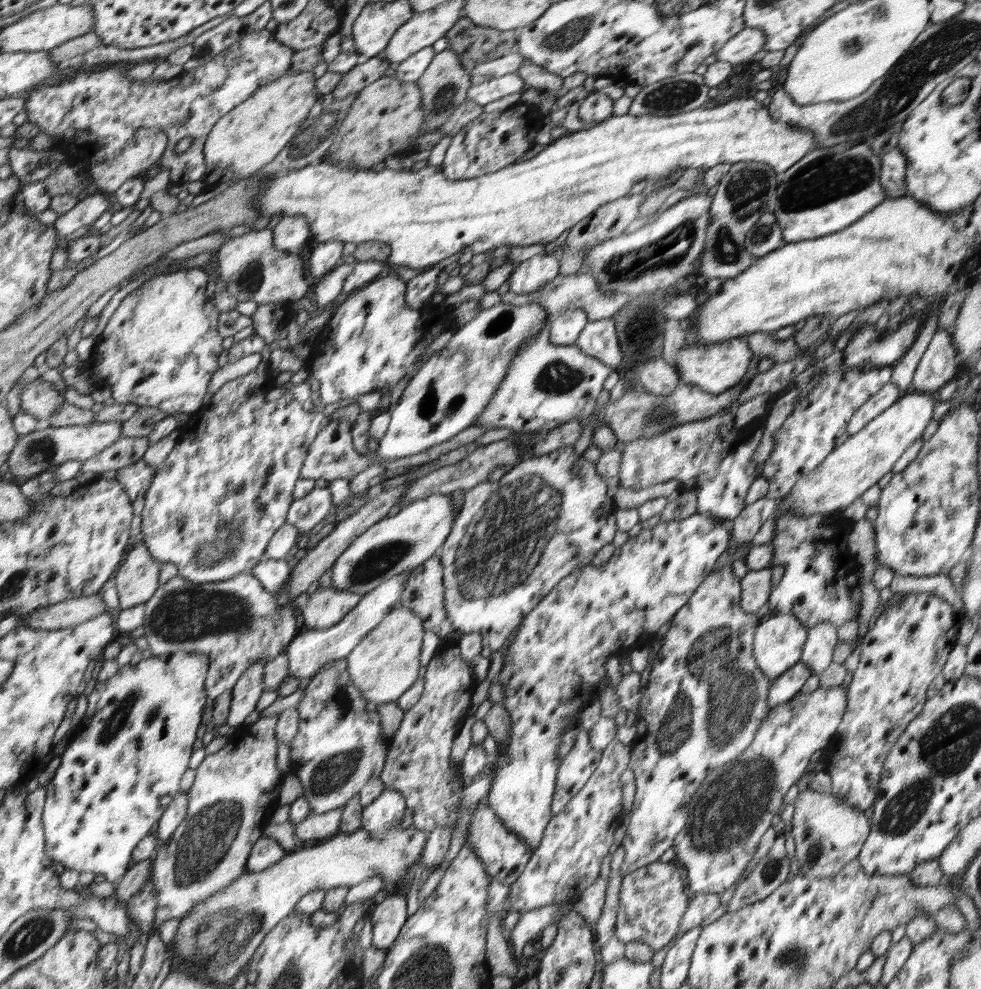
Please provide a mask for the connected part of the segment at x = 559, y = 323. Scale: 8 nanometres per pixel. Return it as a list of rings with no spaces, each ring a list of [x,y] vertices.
[[[584,309],[568,310],[548,323],[550,340],[557,345],[574,345],[588,321]]]

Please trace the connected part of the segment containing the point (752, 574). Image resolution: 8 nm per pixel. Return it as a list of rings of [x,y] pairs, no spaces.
[[[770,567],[749,571],[741,581],[741,607],[744,612],[756,615],[768,602],[773,584]]]

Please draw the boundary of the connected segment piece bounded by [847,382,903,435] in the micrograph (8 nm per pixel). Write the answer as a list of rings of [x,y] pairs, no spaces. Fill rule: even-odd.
[[[893,383],[882,385],[876,394],[872,395],[862,406],[856,410],[847,424],[850,435],[860,432],[873,418],[884,412],[889,406],[896,403],[902,396],[901,390]]]

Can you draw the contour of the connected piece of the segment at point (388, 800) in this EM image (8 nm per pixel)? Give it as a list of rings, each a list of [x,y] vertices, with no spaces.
[[[385,788],[378,798],[363,807],[360,828],[370,832],[370,836],[382,838],[389,830],[401,826],[406,807],[399,792]]]

